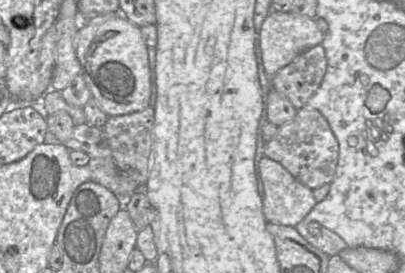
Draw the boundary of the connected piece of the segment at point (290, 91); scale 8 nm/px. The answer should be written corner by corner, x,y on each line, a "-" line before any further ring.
322,45
299,54
292,62
270,78
271,87
285,95
301,109
321,85
327,70
327,59

